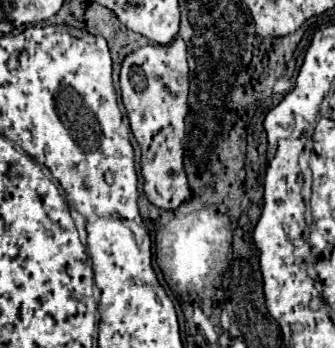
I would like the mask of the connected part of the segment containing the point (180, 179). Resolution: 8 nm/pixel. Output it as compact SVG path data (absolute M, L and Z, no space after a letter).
M176 37L168 45L144 45L132 51L124 57L120 69L122 103L130 119L132 135L142 149L144 193L152 205L164 211L174 211L182 201L190 197L183 164L185 117L188 113L186 99L190 91L190 71L186 57L184 39Z

